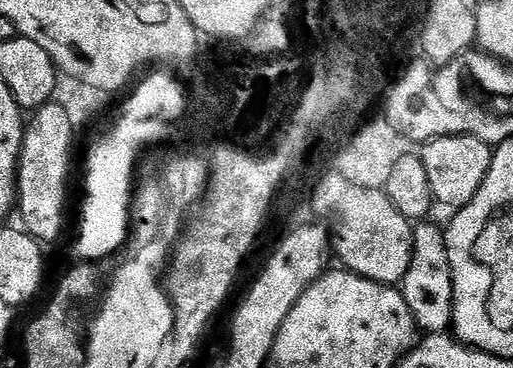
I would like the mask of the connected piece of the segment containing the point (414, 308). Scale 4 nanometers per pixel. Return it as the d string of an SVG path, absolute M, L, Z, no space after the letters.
M418 222L413 228L411 265L400 281L399 290L422 332L445 333L453 326L453 274L447 257L445 232L429 222Z

